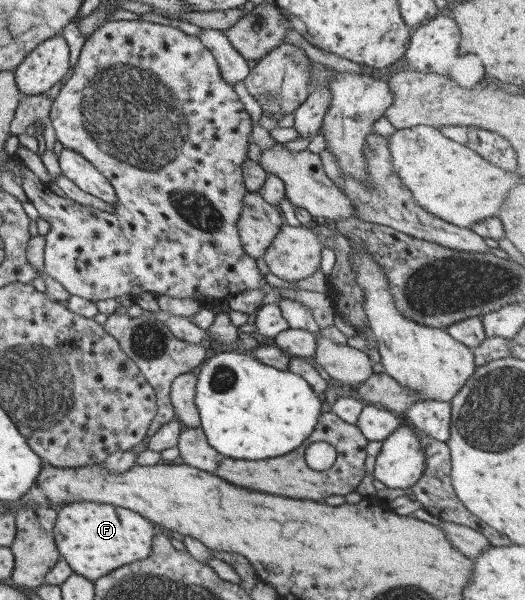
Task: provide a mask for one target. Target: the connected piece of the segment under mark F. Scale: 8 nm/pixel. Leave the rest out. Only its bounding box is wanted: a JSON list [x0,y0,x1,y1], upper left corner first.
[52,502,155,581]

